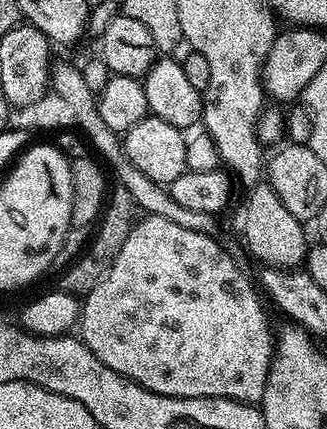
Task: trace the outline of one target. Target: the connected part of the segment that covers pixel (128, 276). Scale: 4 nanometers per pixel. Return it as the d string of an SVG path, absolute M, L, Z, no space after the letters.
M160 216L143 217L132 228L132 232L128 232L128 240L124 240L124 248L120 248L116 260L112 260L112 268L106 273L104 280L100 280L100 284L96 284L96 288L89 290L81 299L80 337L82 343L92 352L92 356L100 360L100 364L148 388L148 392L156 392L169 398L227 398L237 402L258 404L264 396L268 372L274 359L276 330L275 327L270 327L270 318L266 315L267 303L263 295L256 289L253 281L250 283L242 275L243 267L237 266L232 260L230 251L225 245L221 241L217 242L214 237L213 233L201 234L188 228L180 228L180 224L172 224L172 220L164 220Z

